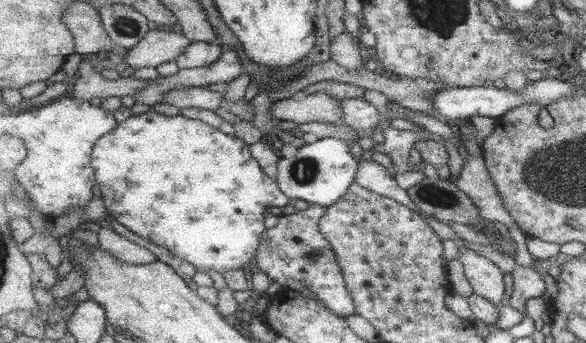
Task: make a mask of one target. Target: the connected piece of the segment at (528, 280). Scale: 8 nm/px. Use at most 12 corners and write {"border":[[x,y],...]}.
{"border":[[515,265],[509,305],[526,316],[528,301],[544,297],[538,268]]}

